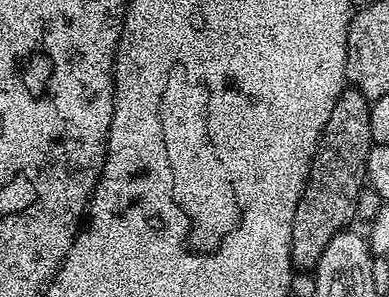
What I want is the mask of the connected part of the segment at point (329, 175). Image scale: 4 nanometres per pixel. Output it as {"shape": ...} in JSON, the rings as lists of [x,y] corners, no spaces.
{"shape":[[[346,89],[335,101],[335,109],[331,109],[331,117],[327,117],[327,125],[321,130],[321,140],[317,142],[317,151],[313,154],[313,164],[309,167],[309,180],[301,194],[299,205],[295,209],[295,221],[291,225],[291,257],[294,268],[308,267],[313,269],[323,255],[324,249],[331,239],[350,226],[349,218],[355,215],[354,208],[349,207],[349,187],[357,191],[366,186],[365,166],[369,156],[369,148],[373,146],[371,137],[371,121],[369,120],[370,100],[356,89]]]}

